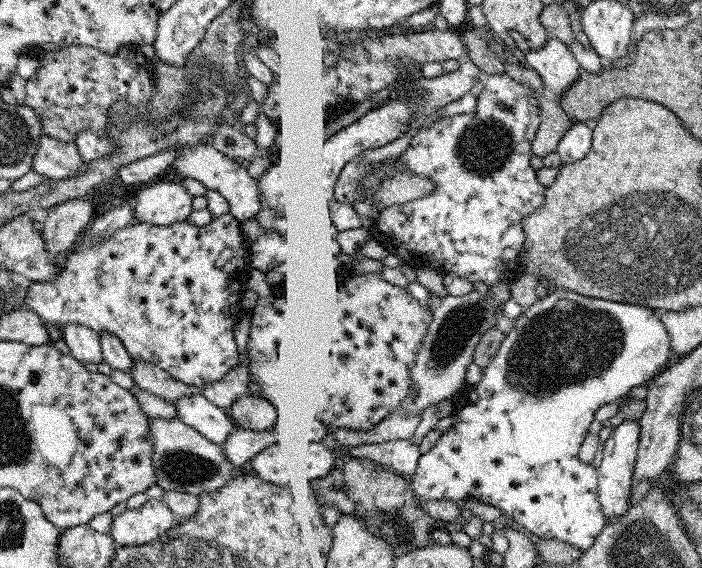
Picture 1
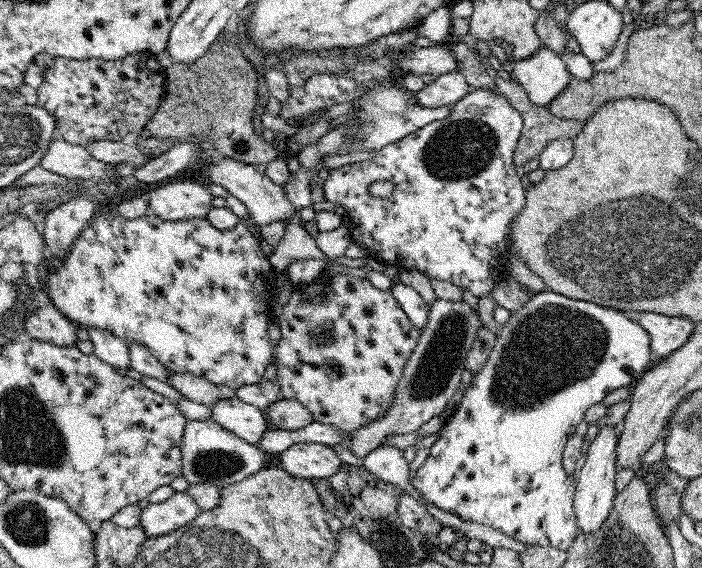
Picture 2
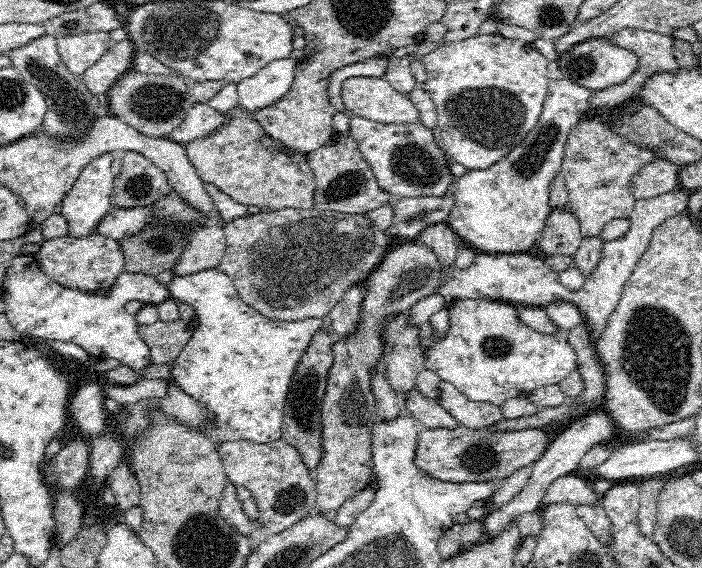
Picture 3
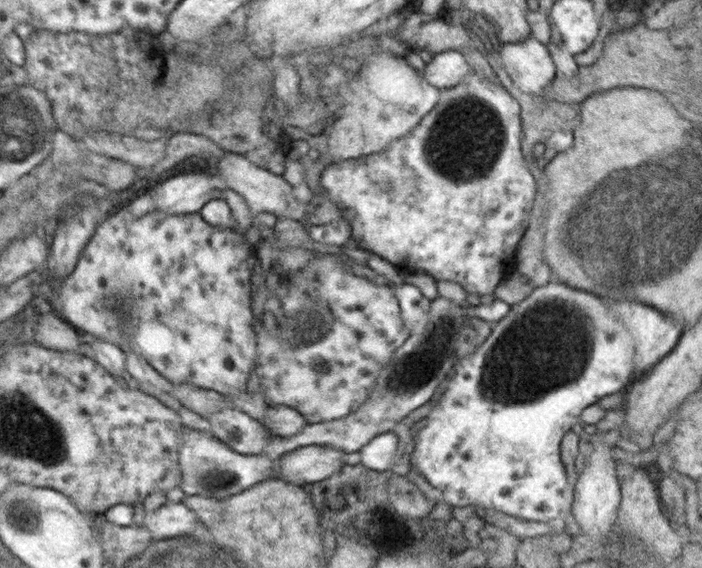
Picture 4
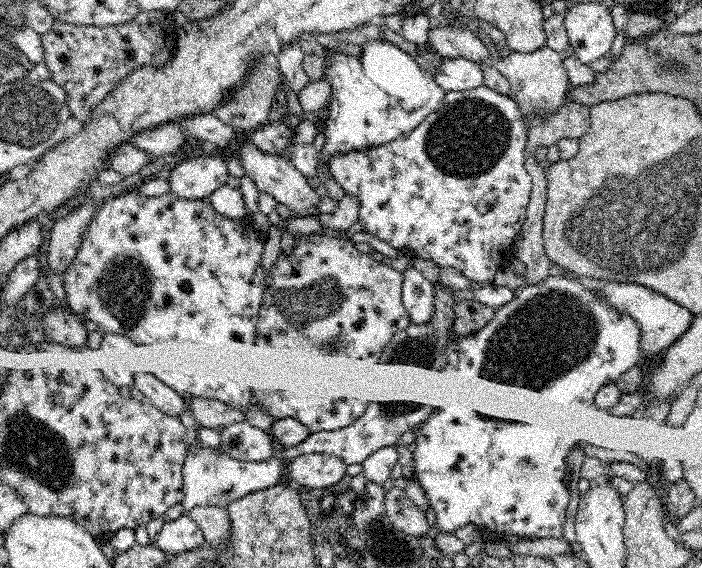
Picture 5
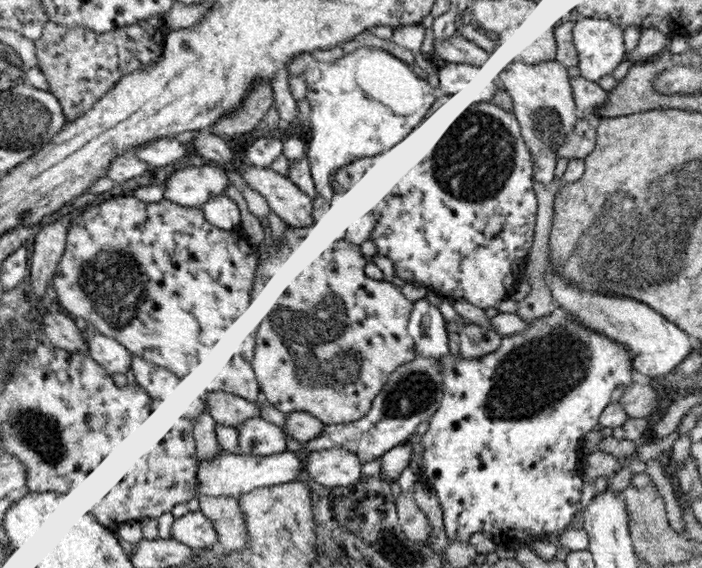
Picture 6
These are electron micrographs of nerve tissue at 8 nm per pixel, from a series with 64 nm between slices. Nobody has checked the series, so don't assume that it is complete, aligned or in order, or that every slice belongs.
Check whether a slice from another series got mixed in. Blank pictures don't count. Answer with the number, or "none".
3

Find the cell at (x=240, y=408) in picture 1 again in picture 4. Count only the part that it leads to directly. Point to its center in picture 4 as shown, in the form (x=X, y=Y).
(x=285, y=422)

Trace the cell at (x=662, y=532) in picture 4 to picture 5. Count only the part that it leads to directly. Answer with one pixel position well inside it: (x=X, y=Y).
(x=650, y=556)

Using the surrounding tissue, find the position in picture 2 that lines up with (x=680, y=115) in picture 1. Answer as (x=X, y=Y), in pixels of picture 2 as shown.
(x=668, y=117)

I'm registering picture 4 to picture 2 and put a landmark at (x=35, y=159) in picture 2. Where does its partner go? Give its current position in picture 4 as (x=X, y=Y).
(x=36, y=154)

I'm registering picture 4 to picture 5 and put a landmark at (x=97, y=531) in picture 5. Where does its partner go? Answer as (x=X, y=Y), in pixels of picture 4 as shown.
(x=91, y=505)

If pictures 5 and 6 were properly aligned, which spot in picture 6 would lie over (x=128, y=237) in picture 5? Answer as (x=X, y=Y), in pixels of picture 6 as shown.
(x=114, y=241)

